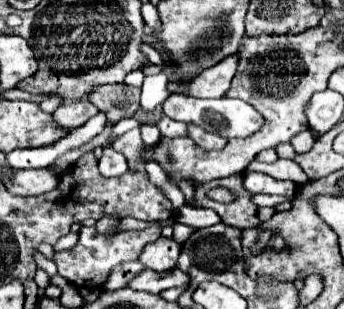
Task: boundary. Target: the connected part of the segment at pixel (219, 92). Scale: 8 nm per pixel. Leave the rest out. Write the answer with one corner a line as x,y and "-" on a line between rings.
242,45
236,53
222,59
218,65
214,65
210,69
204,69
196,79
192,79
192,83
188,87
180,87
180,85
170,82
168,90
172,94
188,94
192,97
202,97
202,99
224,97
224,93
228,91
230,81
232,81
236,69
238,69
240,53
242,53

